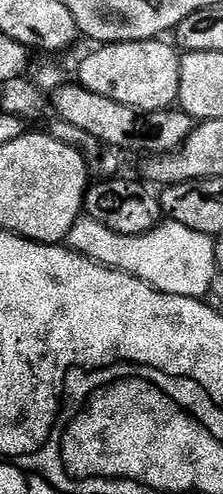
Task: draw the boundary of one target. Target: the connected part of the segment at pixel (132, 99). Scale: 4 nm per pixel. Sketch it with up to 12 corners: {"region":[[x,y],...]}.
{"region":[[157,38],[93,47],[75,79],[139,112],[178,101],[181,53]]}

